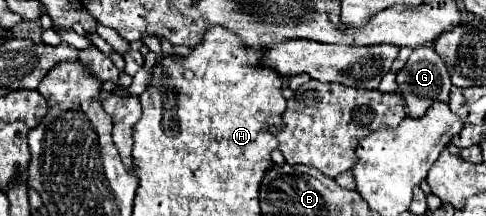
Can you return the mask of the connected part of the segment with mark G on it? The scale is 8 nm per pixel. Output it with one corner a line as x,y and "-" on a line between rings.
417,47
397,73
397,85
409,115
415,119
421,117
433,101
441,101
441,95
449,95
451,77
433,47

